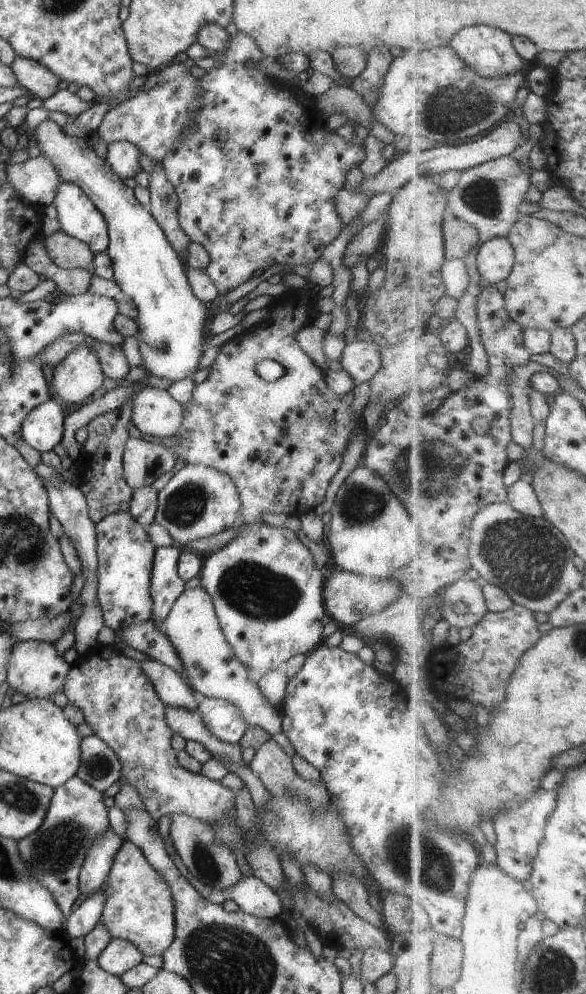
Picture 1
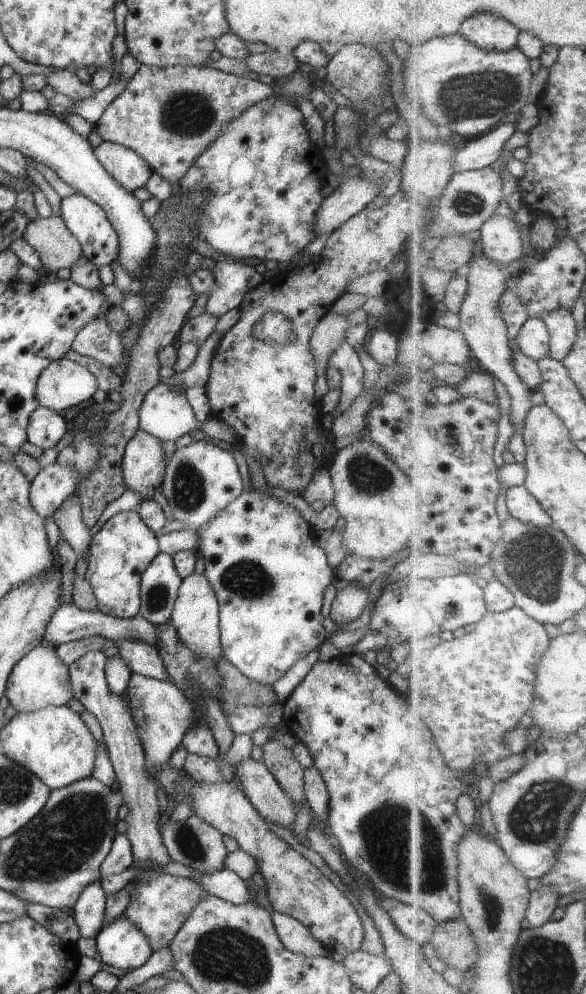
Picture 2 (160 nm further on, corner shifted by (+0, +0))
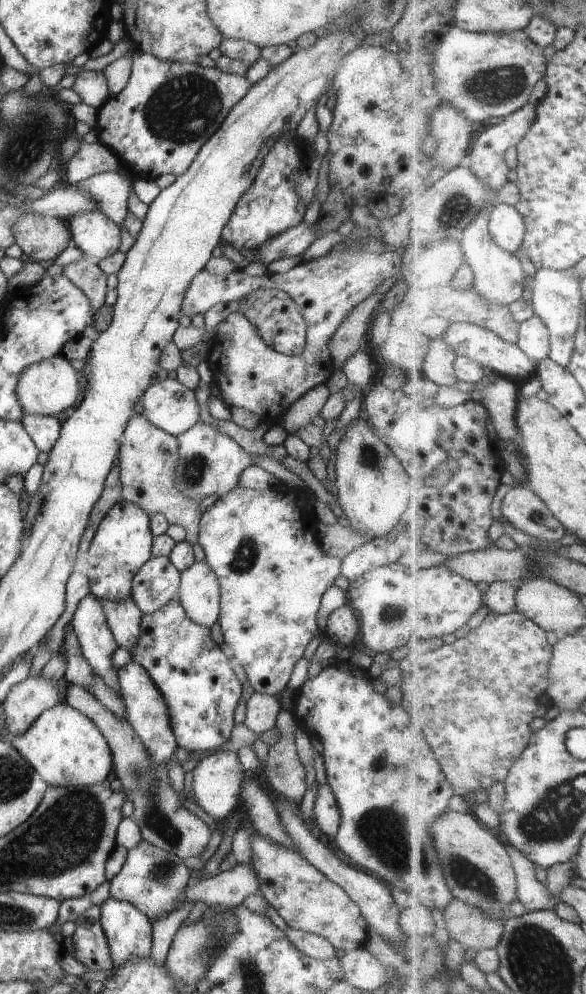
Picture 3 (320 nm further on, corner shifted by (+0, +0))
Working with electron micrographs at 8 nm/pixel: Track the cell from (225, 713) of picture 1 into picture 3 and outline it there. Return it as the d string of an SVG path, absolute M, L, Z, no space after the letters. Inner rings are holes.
M253 692L246 701L242 722L251 732L261 734L274 726L279 710L276 696Z

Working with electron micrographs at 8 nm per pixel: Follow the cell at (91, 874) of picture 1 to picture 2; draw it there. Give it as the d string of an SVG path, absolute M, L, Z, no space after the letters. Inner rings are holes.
M98 879L81 891L72 906L72 918L78 926L79 936L95 938L102 927L104 915L104 902L107 891L100 885Z

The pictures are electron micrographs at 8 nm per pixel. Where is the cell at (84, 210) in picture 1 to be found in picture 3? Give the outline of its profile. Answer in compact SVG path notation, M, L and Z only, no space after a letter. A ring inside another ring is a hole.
M99 211L80 212L69 219L71 245L94 262L99 262L117 250L119 229Z

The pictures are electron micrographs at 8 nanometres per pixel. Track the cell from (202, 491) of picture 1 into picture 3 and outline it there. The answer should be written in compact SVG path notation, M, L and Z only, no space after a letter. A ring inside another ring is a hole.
M199 420L191 428L176 436L178 458L174 466L174 483L186 497L199 500L211 494L224 495L237 484L237 477L254 458L241 449L228 435Z

